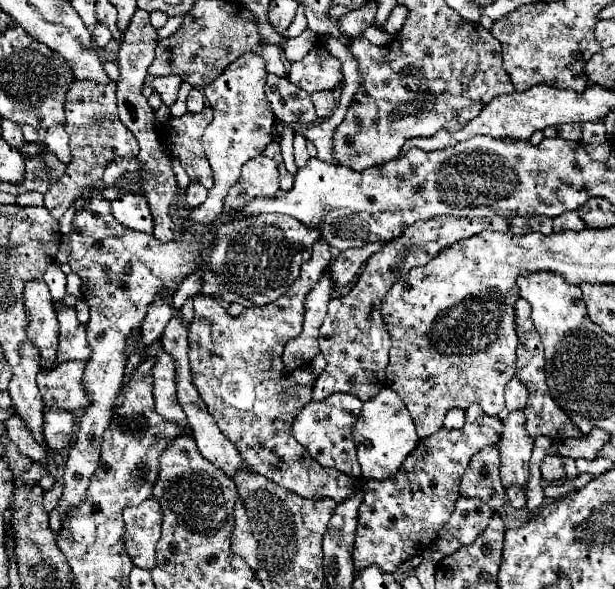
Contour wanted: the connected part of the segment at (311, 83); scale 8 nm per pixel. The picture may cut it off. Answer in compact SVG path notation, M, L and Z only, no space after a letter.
M319 37L311 51L291 65L287 79L309 95L323 89L335 89L343 81L341 61L327 51L325 37Z

